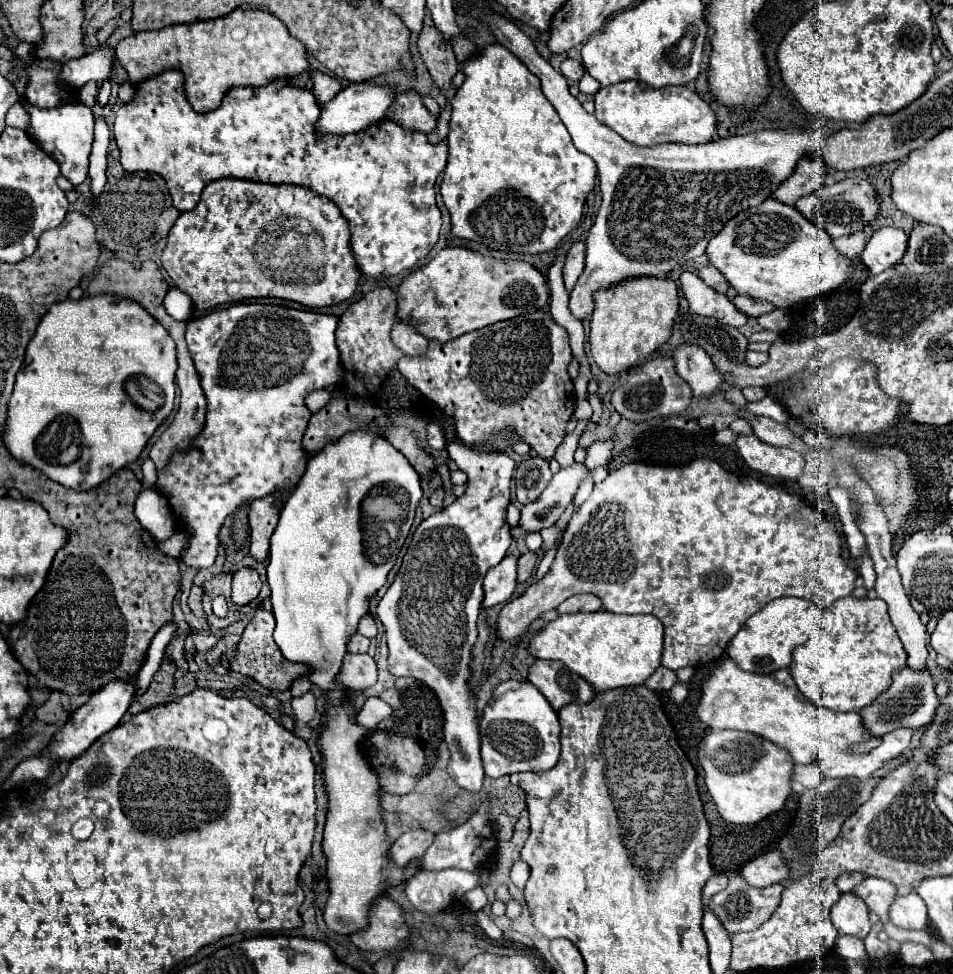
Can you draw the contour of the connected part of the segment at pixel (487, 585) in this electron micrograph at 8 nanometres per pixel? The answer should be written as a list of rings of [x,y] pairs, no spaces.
[[[507,555],[499,565],[491,567],[483,579],[483,607],[507,603],[517,585],[517,557]]]

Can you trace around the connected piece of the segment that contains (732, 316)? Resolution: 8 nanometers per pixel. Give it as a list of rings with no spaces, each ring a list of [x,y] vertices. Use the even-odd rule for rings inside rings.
[[[681,273],[681,291],[685,291],[685,299],[689,301],[689,309],[703,317],[713,317],[725,325],[743,327],[747,323],[747,315],[743,315],[723,293],[717,293],[695,273]]]

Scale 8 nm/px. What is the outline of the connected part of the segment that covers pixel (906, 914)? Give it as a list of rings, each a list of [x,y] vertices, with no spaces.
[[[915,893],[897,895],[889,909],[891,923],[901,929],[925,929],[929,925],[927,921],[927,907],[923,899]]]

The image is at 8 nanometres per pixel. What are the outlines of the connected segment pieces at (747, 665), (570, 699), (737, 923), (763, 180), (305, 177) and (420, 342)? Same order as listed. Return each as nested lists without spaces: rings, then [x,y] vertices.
[[[779,597],[767,603],[759,613],[749,617],[741,631],[731,639],[727,647],[727,655],[743,669],[753,673],[773,673],[777,669],[789,667],[791,663],[791,651],[799,643],[805,643],[809,639],[809,633],[813,625],[821,619],[823,609],[813,603],[811,599],[799,599],[799,597]]]
[[[535,659],[527,679],[547,697],[555,711],[567,703],[587,703],[595,695],[589,683],[569,671],[569,667],[563,667],[563,663]]]
[[[739,873],[731,877],[729,885],[725,891],[717,893],[711,903],[709,903],[709,911],[723,923],[723,927],[729,931],[729,933],[739,933],[739,931],[753,931],[757,929],[759,925],[763,925],[771,913],[777,909],[779,901],[781,901],[781,891],[783,891],[783,885],[781,883],[775,883],[775,885],[769,885],[769,887],[763,887],[763,889],[757,889],[757,887],[751,887]]]
[[[481,9],[479,19],[487,25],[487,29],[497,37],[497,41],[507,47],[517,59],[521,59],[531,73],[535,73],[543,85],[545,97],[557,109],[561,121],[565,123],[573,145],[589,155],[597,165],[597,179],[601,189],[601,209],[599,215],[585,239],[587,259],[585,271],[579,277],[575,289],[569,293],[569,311],[573,317],[583,321],[593,311],[593,291],[601,287],[611,287],[619,281],[633,277],[665,277],[665,273],[683,265],[689,259],[695,259],[705,253],[711,237],[717,235],[729,219],[737,213],[747,211],[751,207],[759,207],[765,199],[769,199],[779,183],[789,179],[803,157],[813,157],[817,153],[817,133],[813,129],[763,129],[747,135],[733,135],[725,139],[717,139],[705,145],[683,145],[683,143],[667,143],[655,147],[635,147],[619,137],[613,129],[599,123],[595,115],[585,113],[581,103],[569,95],[567,79],[557,73],[535,49],[535,43],[509,19],[497,15],[491,9]]]
[[[163,71],[137,85],[135,99],[125,103],[115,113],[113,135],[121,151],[121,165],[129,173],[151,171],[167,181],[173,205],[179,211],[191,211],[207,183],[221,177],[237,177],[263,183],[295,183],[311,187],[337,203],[351,229],[351,249],[359,271],[369,277],[393,277],[415,263],[425,261],[431,247],[437,243],[441,229],[441,213],[435,203],[435,181],[447,161],[447,143],[429,145],[427,137],[417,131],[407,131],[395,123],[379,121],[365,131],[343,137],[325,139],[315,135],[313,125],[319,117],[319,105],[311,91],[289,87],[287,81],[267,87],[231,89],[223,103],[209,113],[191,109],[183,93],[183,75],[179,71]]]
[[[397,321],[393,325],[393,333],[391,333],[391,339],[393,343],[405,353],[405,355],[423,355],[425,349],[427,349],[427,339],[415,329],[411,327],[411,323],[405,323],[405,321]]]

